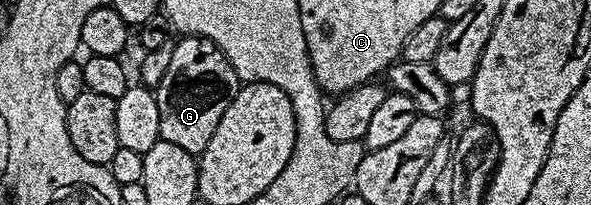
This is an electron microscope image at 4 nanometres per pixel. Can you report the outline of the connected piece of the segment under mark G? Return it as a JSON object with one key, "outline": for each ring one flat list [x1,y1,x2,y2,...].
{"outline":[[182,35,181,41,173,44,171,62,167,66,167,74,163,74,163,82,159,82,155,95,159,102,159,130,161,139,175,142,183,150,200,154,211,142,211,134,215,134,215,126,219,126,219,118,223,118,223,110,231,106,235,94,243,87,243,81,235,74,229,59,211,42,202,36]]}

